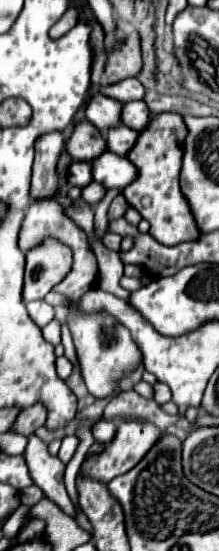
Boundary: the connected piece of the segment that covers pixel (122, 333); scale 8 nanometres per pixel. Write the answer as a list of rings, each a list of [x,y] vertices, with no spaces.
[[[68,307],[68,311],[68,327],[72,331],[80,361],[80,373],[86,381],[88,393],[94,397],[108,397],[118,385],[118,379],[138,367],[138,363],[142,361],[142,353],[138,351],[138,345],[130,339],[130,333],[124,327],[118,327],[118,323],[110,319],[110,315],[82,315],[80,311],[74,311],[74,307]]]

